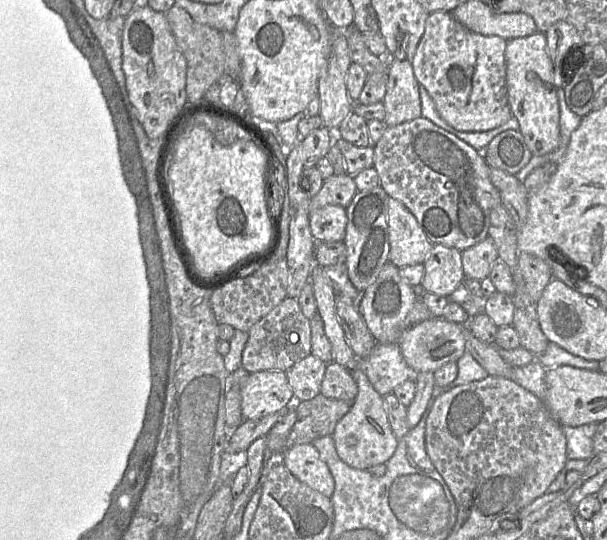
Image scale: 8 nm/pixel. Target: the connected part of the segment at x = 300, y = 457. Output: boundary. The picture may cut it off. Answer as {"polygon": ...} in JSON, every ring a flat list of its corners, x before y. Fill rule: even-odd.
{"polygon":[[297,444,284,449,277,459,298,480,331,498,335,487,334,478,327,464,321,459,319,452,312,444]]}

